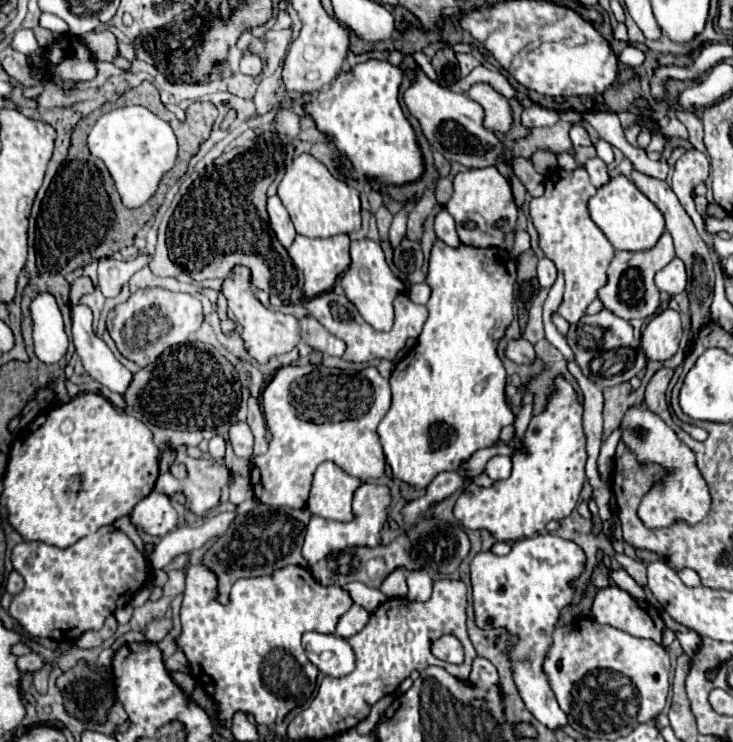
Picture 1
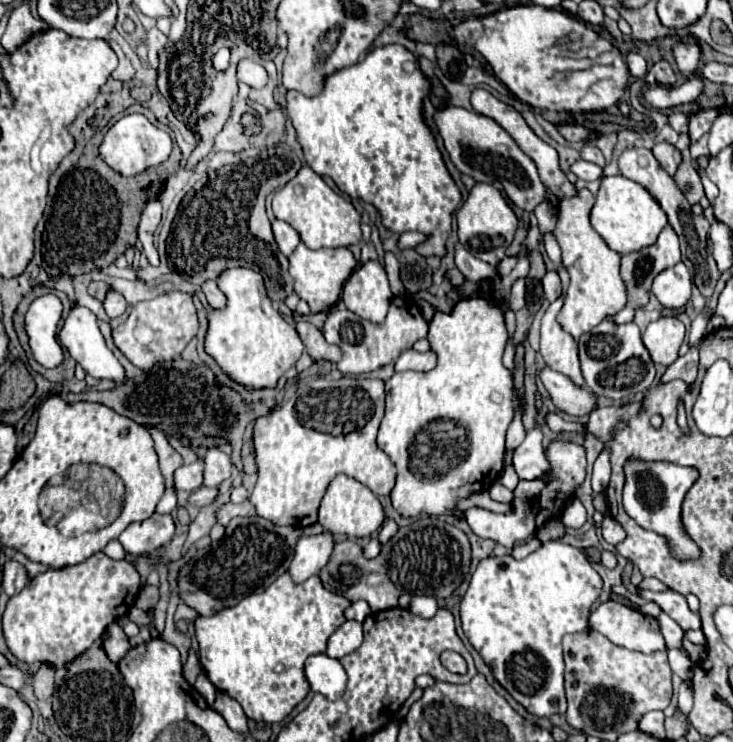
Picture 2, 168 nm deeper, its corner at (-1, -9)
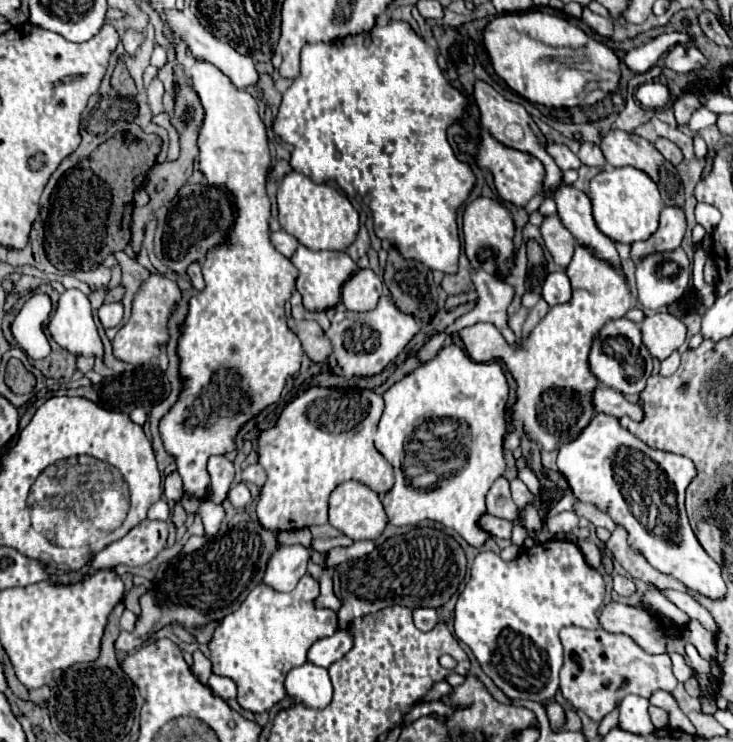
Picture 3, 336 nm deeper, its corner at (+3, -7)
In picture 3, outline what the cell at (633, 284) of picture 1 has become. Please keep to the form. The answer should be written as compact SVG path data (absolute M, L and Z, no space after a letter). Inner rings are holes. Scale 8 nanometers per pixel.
M667 206L661 212L661 222L657 232L645 240L645 242L635 242L631 246L631 260L637 264L641 256L653 254L653 252L671 252L681 246L683 234L685 234L685 214L679 208Z

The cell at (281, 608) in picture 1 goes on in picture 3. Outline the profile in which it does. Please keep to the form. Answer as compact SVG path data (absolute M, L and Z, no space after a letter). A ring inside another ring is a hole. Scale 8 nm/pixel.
M309 574L299 580L293 592L277 592L267 584L259 584L239 610L219 620L207 644L209 660L213 674L227 676L237 684L237 702L243 710L261 714L287 698L287 672L307 662L307 650L313 642L333 636L337 630L337 614L329 608L317 608L317 596L319 582Z

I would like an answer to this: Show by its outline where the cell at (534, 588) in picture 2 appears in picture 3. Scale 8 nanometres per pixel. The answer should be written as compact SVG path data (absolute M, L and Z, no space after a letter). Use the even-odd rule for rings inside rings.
M549 540L549 542L543 542L543 544L535 544L533 548L523 550L521 556L517 556L511 562L501 560L501 556L495 554L495 552L479 552L477 558L473 560L473 566L471 566L471 578L469 578L465 590L461 592L461 596L459 596L459 600L455 604L455 634L457 634L457 638L461 642L465 642L471 648L471 652L477 658L477 662L481 664L483 672L495 682L495 686L505 696L509 696L511 700L547 702L547 700L553 700L557 690L559 690L559 670L561 670L561 664L563 664L563 646L559 642L559 630L563 626L579 626L579 628L587 628L587 630L599 628L597 610L603 604L603 596L605 596L605 582L603 582L601 574L585 562L585 556L581 554L581 550L573 542L567 542L567 540Z

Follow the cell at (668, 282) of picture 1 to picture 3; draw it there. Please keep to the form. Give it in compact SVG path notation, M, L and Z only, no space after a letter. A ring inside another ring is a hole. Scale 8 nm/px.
M681 248L657 252L637 264L637 296L645 308L657 310L682 298L689 289L691 264Z

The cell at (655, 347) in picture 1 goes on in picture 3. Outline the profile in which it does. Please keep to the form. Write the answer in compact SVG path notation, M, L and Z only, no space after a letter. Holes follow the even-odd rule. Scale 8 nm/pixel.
M669 312L647 316L641 322L643 344L649 348L651 356L659 360L665 360L673 350L677 350L685 342L685 332L685 324Z

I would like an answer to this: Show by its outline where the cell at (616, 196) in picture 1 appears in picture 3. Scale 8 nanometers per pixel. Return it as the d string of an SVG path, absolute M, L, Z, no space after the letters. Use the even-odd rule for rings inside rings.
M623 166L599 172L591 180L589 198L593 202L593 216L597 228L613 242L633 244L637 240L647 240L657 230L659 214L663 210L663 200L657 184L637 168Z

